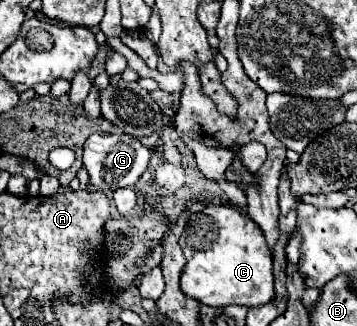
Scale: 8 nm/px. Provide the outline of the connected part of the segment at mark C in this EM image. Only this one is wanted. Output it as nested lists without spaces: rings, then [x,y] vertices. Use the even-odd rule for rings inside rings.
[[[207,205],[187,219],[179,247],[187,259],[181,273],[181,291],[209,307],[245,305],[259,307],[275,297],[273,257],[261,229],[239,209],[229,205]]]

